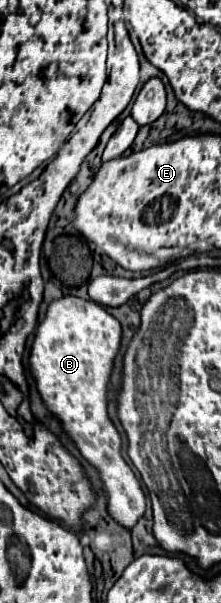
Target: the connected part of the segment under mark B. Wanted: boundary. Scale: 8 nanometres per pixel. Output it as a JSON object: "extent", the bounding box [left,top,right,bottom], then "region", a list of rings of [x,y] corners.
{"extent":[30,296,146,528],"region":[[[64,296],[48,306],[46,318],[38,324],[30,368],[48,410],[62,420],[82,456],[100,470],[108,494],[108,512],[116,522],[132,528],[146,510],[146,494],[122,458],[122,436],[108,416],[108,384],[120,344],[122,326],[112,314],[92,300]]]}

